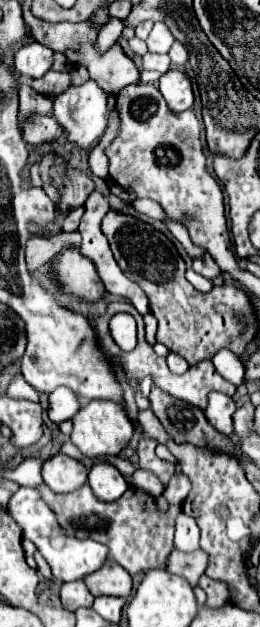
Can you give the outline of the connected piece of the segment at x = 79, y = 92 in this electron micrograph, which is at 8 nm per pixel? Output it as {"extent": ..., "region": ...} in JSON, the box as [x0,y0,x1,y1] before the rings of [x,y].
{"extent":[52,79,108,151],"region":[[[88,79],[84,85],[68,87],[64,93],[56,95],[52,113],[54,113],[56,121],[60,123],[60,127],[64,129],[68,143],[86,151],[104,135],[104,131],[108,127],[106,105],[108,105],[108,93],[104,89],[100,89],[100,85],[96,85],[96,81]]]}

